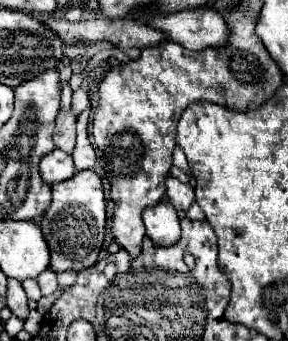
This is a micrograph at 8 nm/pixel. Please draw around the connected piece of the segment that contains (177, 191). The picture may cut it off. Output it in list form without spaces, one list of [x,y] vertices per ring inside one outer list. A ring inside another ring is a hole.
[[[169,176],[169,178],[167,178],[167,198],[169,198],[169,202],[171,202],[177,210],[189,210],[189,206],[191,206],[193,200],[195,200],[193,186],[191,186],[191,184],[183,184],[183,182],[179,182],[177,178]]]

